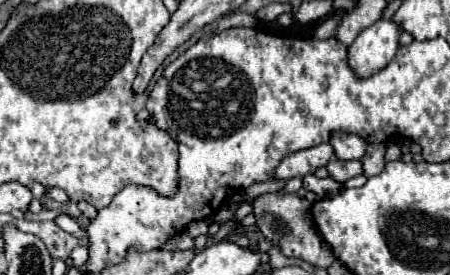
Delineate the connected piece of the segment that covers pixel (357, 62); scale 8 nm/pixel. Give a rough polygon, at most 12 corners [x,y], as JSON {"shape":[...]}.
{"shape":[[377,20],[349,46],[349,64],[365,78],[399,50],[401,26]]}

